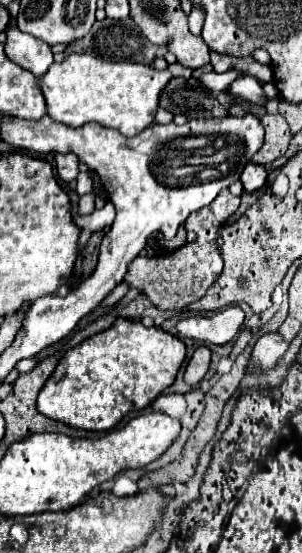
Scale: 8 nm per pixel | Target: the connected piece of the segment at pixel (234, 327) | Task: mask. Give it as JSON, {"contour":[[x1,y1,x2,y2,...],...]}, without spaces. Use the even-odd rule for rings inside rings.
{"contour":[[232,306,216,316,196,316,178,322,178,334,184,338,200,340,206,344,226,344,230,342,244,322,244,312]]}

